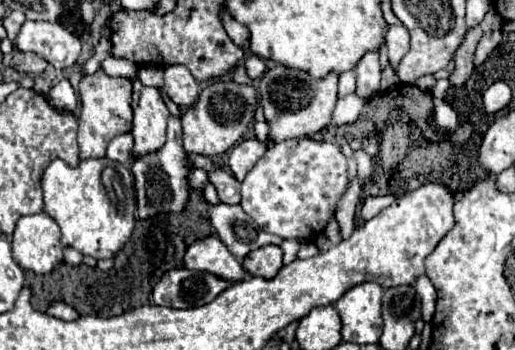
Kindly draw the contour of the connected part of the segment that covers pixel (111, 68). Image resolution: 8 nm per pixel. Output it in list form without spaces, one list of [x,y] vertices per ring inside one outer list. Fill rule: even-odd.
[[[105,58],[103,60],[103,72],[107,76],[113,76],[113,78],[129,78],[129,80],[135,80],[137,78],[137,68],[133,62],[127,62],[123,58]]]

